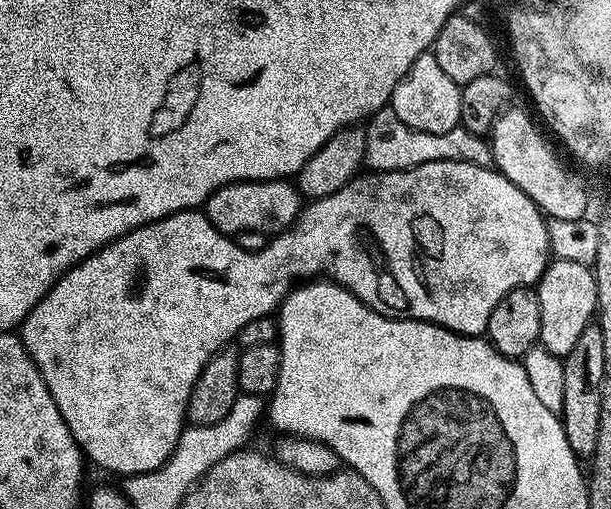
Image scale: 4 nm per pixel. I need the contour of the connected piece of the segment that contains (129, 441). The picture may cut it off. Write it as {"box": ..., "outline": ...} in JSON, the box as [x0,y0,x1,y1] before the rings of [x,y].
{"box":[21,160,552,474],"outline":[[[439,160],[425,162],[415,168],[371,170],[366,174],[356,176],[354,180],[341,186],[337,194],[329,194],[329,198],[310,201],[300,211],[295,223],[274,238],[268,239],[267,247],[260,252],[241,250],[238,243],[216,228],[202,211],[184,210],[165,216],[162,220],[144,224],[143,227],[135,228],[119,239],[112,240],[78,264],[72,264],[55,281],[52,288],[35,303],[33,310],[23,320],[21,335],[25,350],[33,358],[49,394],[53,394],[53,402],[57,402],[76,444],[82,448],[84,457],[90,463],[92,460],[111,472],[123,472],[122,474],[152,472],[154,468],[161,467],[171,457],[171,451],[183,433],[191,391],[209,358],[228,342],[234,341],[246,323],[262,316],[271,316],[283,303],[288,292],[304,278],[319,278],[324,272],[328,281],[340,284],[382,316],[440,324],[441,327],[448,328],[450,332],[458,332],[461,336],[483,336],[487,330],[489,314],[493,314],[493,306],[497,306],[497,302],[501,302],[505,294],[509,294],[514,288],[538,285],[552,255],[550,239],[547,236],[548,221],[538,206],[518,186],[509,182],[509,178],[505,178],[502,172],[494,167],[473,165],[472,162]]]}

